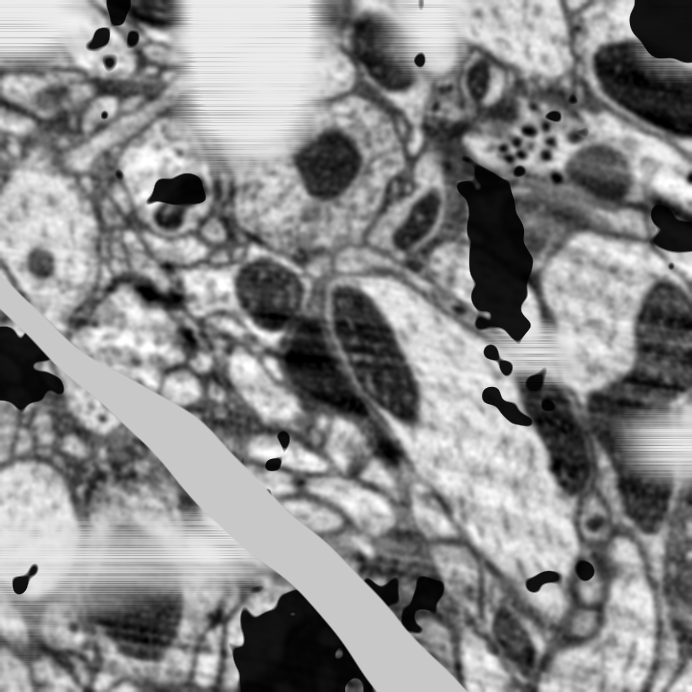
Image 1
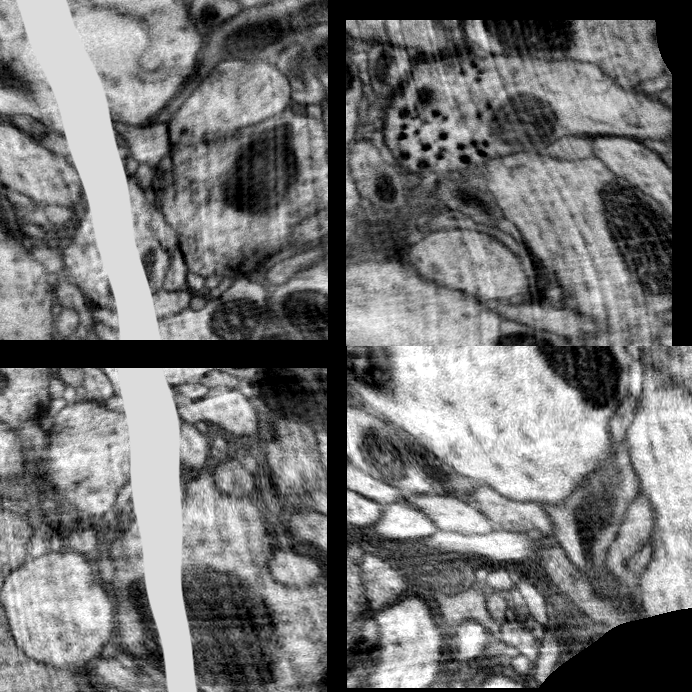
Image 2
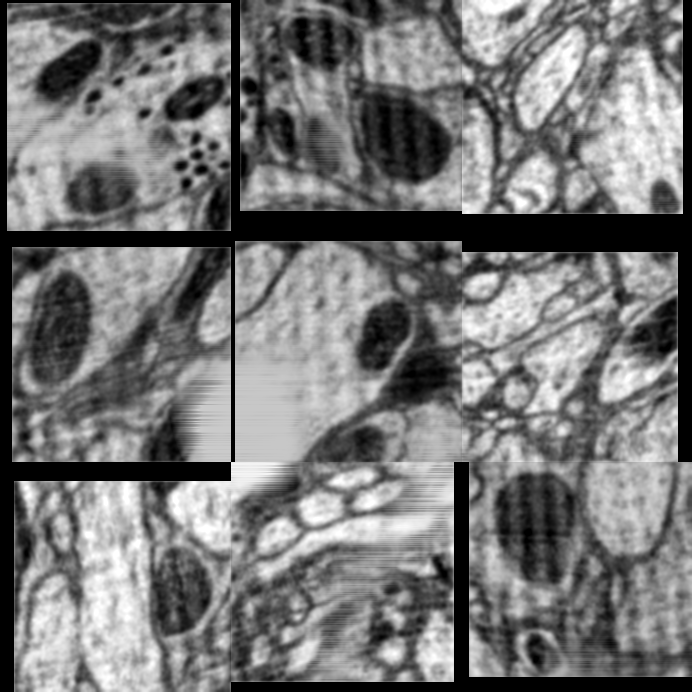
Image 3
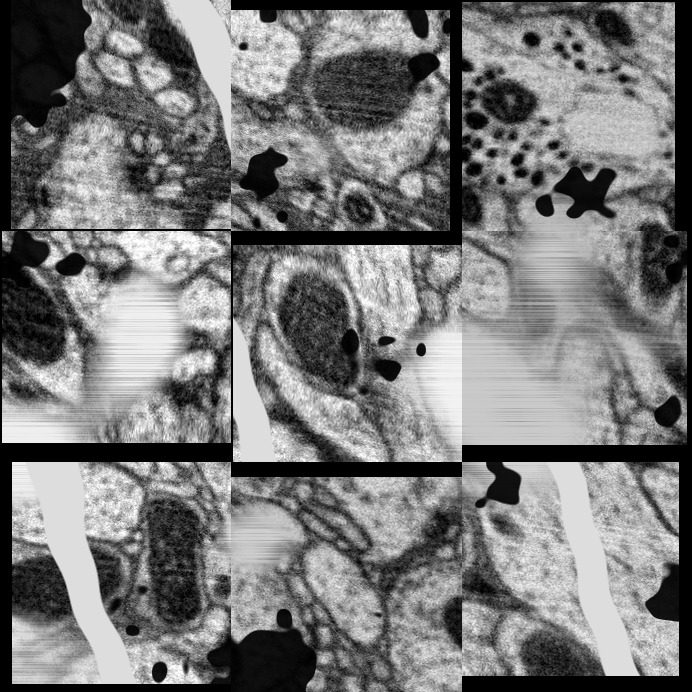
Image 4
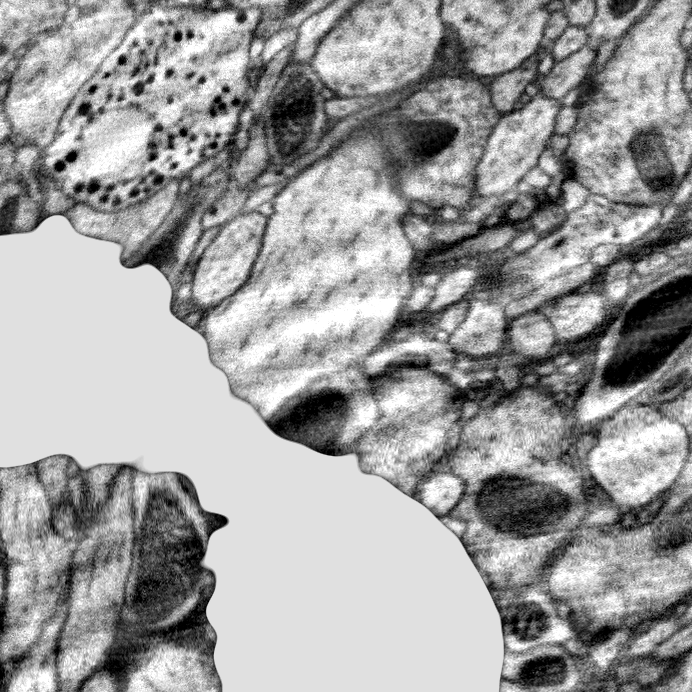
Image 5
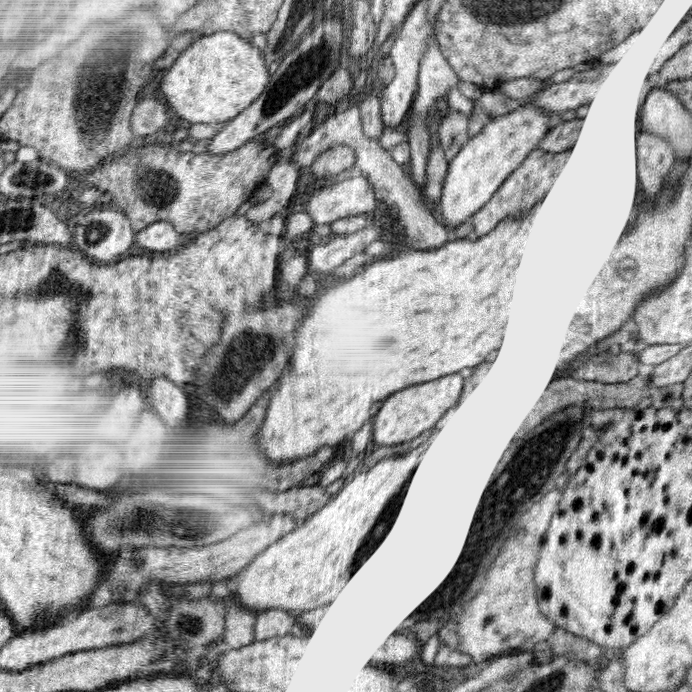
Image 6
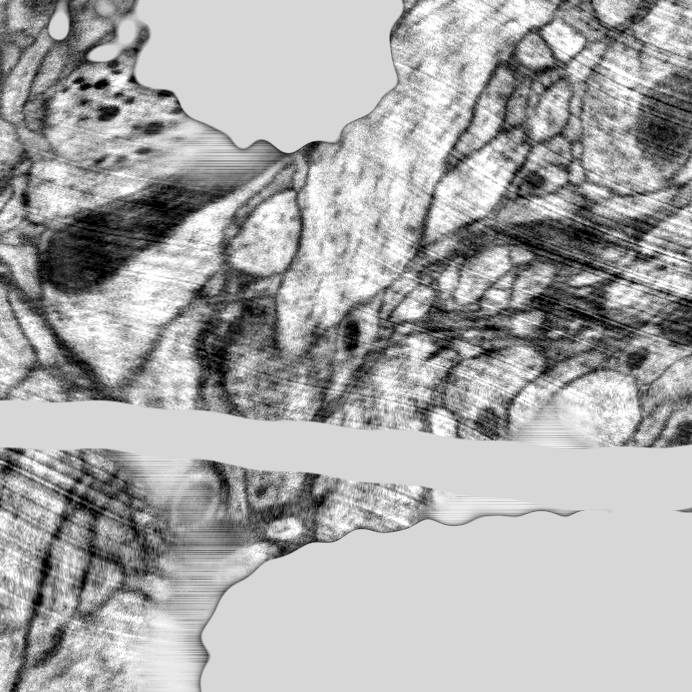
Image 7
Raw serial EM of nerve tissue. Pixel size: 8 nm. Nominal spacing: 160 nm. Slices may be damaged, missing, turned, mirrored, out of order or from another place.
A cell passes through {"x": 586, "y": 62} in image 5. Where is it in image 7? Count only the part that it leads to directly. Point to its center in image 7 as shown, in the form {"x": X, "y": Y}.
{"x": 554, "y": 111}

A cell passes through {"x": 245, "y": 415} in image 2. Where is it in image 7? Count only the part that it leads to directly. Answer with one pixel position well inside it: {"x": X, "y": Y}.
{"x": 483, "y": 269}

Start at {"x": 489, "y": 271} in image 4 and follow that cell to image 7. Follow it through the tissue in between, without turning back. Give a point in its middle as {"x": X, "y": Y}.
{"x": 272, "y": 238}

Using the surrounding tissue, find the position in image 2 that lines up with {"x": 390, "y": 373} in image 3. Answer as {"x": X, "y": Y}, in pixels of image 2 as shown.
{"x": 304, "y": 377}

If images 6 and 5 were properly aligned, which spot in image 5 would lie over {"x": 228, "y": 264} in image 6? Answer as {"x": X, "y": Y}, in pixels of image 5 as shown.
{"x": 409, "y": 411}

